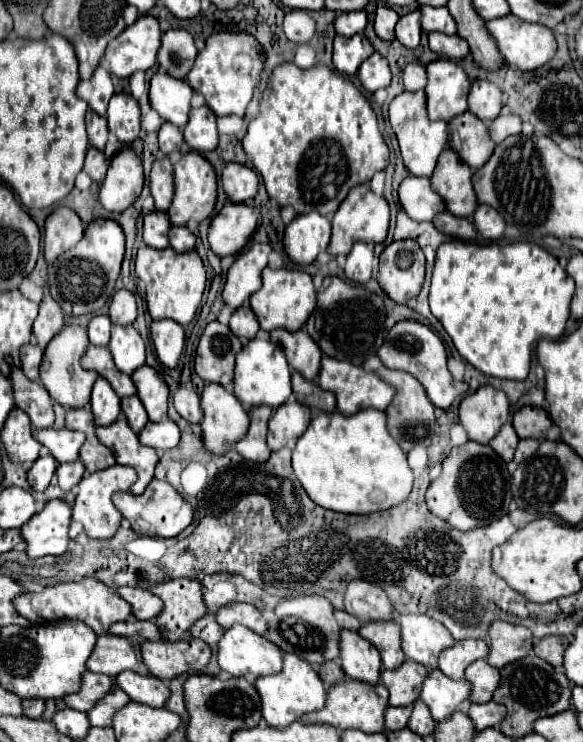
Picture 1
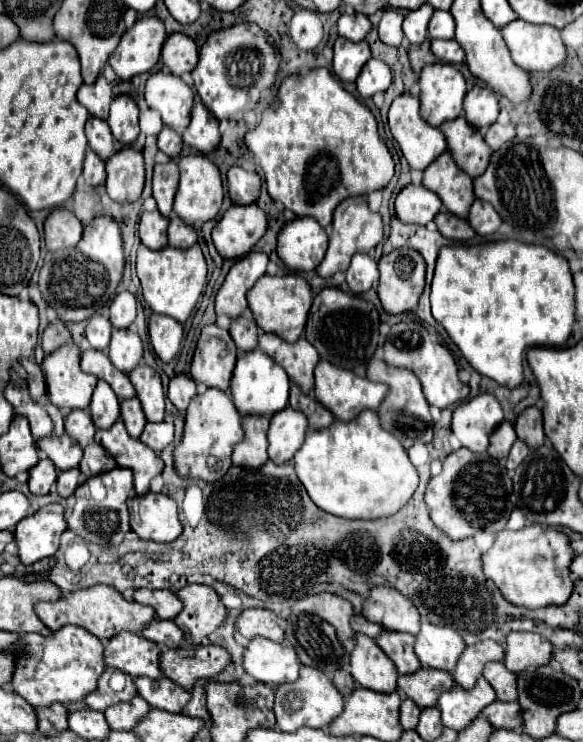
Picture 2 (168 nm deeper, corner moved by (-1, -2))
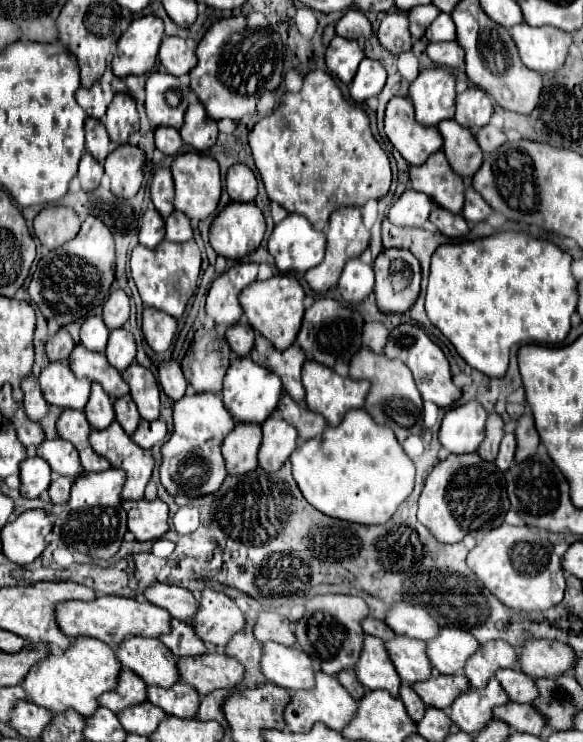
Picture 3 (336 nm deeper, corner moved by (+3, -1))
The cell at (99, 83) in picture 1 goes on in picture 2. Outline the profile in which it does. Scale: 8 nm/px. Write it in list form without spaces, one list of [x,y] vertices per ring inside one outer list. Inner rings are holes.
[[[99,75],[93,85],[81,85],[81,87],[79,87],[77,99],[79,99],[81,105],[87,107],[87,111],[89,111],[93,117],[107,119],[107,115],[109,115],[109,105],[111,105],[111,101],[113,101],[113,93],[111,93],[111,87],[109,87],[109,83],[105,81],[105,77]]]

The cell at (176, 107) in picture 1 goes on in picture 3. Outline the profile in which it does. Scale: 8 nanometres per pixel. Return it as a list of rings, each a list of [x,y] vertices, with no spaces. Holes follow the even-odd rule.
[[[151,72],[145,86],[147,116],[155,126],[181,128],[187,110],[189,86],[181,84],[177,76],[169,72]]]

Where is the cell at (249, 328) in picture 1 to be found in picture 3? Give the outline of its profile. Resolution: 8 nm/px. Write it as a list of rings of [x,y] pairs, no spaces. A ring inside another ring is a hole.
[[[245,320],[229,326],[227,330],[227,342],[231,346],[231,350],[237,354],[237,356],[247,356],[253,348],[253,342],[255,342],[255,330],[251,328],[251,324],[247,324]]]

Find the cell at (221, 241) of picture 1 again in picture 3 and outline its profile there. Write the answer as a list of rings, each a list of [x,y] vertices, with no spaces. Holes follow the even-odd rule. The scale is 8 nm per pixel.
[[[231,202],[215,216],[209,230],[209,242],[223,258],[243,258],[255,252],[263,234],[263,212],[253,202]]]

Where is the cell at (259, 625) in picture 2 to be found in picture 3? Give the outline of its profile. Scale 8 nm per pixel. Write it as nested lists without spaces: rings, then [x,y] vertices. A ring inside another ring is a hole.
[[[261,612],[255,620],[255,628],[253,634],[257,638],[257,642],[279,642],[285,646],[293,646],[295,644],[295,634],[291,630],[291,624],[287,618],[275,614],[275,612]]]

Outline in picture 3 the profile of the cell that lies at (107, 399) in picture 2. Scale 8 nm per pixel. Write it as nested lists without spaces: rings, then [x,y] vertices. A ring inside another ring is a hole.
[[[93,382],[91,386],[91,396],[85,406],[85,414],[89,418],[91,428],[97,428],[97,430],[103,430],[105,426],[109,426],[115,420],[113,400],[105,394],[105,390],[97,382]]]

